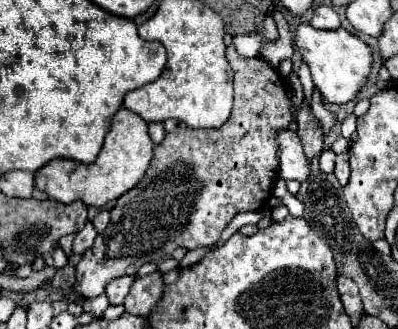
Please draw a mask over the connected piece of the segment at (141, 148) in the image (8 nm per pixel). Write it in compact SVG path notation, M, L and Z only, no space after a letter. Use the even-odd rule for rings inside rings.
M119 109L113 117L111 131L105 137L103 149L95 163L83 165L71 159L51 161L35 173L37 189L43 189L51 199L61 203L83 201L85 205L105 207L109 201L119 199L125 191L129 191L141 181L151 163L153 147L155 145L147 133L147 123L137 113L129 109Z

